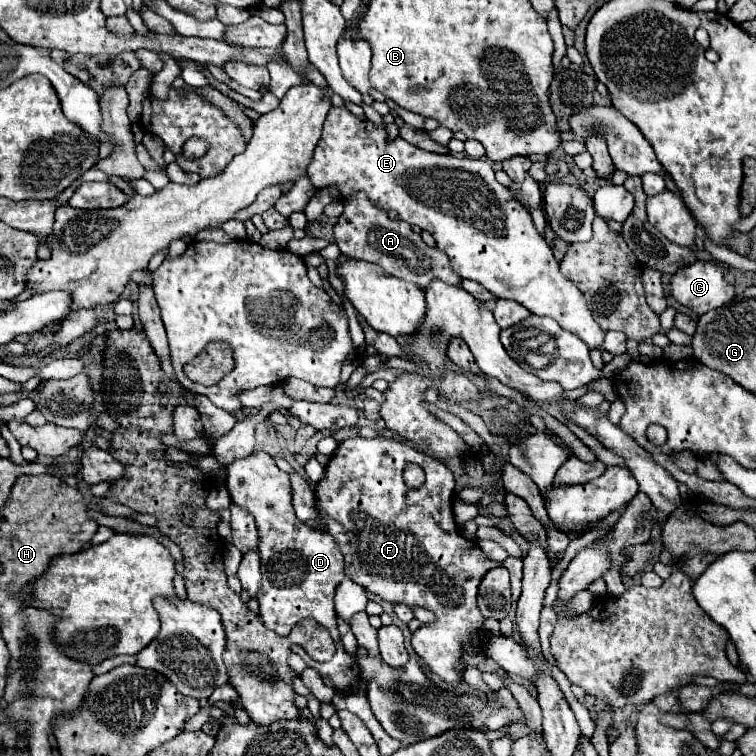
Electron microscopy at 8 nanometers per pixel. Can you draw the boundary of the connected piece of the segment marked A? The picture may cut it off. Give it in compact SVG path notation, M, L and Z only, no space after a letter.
M362 190L354 192L348 200L344 200L344 212L338 218L338 224L334 226L334 238L340 252L346 258L378 264L384 272L400 280L414 282L420 288L426 288L432 278L440 278L446 284L456 284L456 286L462 280L460 276L456 276L456 272L452 272L448 256L444 252L426 246L420 234L416 234L408 222L392 220L388 212L372 204L368 194L364 194Z

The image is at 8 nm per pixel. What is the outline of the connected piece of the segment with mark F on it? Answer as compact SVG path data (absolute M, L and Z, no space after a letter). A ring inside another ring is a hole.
M348 438L338 444L336 452L332 454L326 476L318 482L316 488L316 502L320 508L324 530L330 532L340 552L344 554L346 574L366 590L378 594L382 600L386 598L386 586L392 586L390 602L404 602L410 608L422 606L436 614L434 622L422 624L412 634L412 648L414 652L428 664L428 668L440 676L446 684L458 686L462 674L454 668L456 662L462 662L466 648L482 648L486 644L486 628L484 616L476 604L476 590L486 570L500 566L484 558L476 542L466 540L454 522L452 514L452 498L454 498L454 476L452 472L438 460L424 456L424 452L412 448L406 442L398 442L392 438ZM408 462L416 462L426 472L426 482L422 488L412 490L402 480L402 470Z

